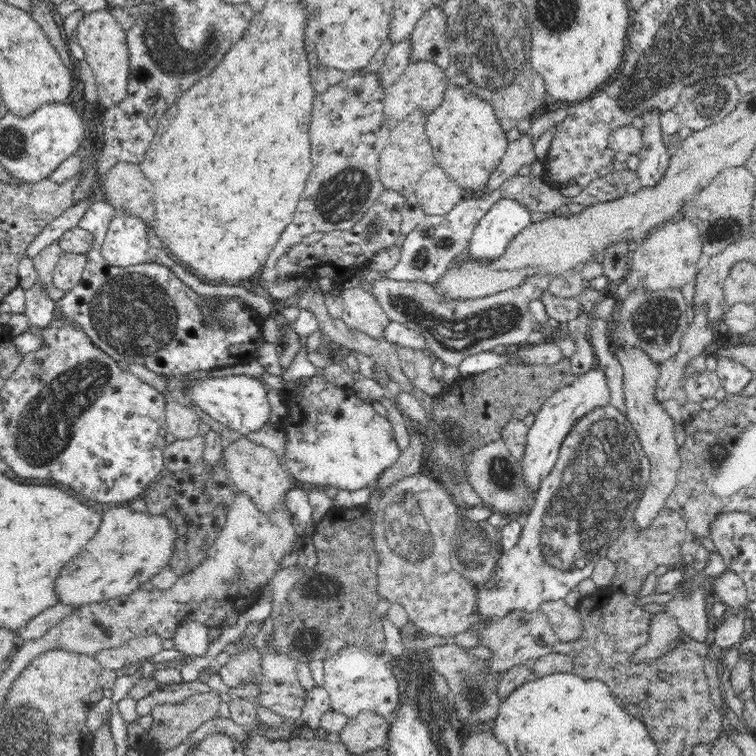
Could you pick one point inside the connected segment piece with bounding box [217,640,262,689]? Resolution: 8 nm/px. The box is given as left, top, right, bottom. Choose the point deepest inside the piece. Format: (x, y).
(244, 669)

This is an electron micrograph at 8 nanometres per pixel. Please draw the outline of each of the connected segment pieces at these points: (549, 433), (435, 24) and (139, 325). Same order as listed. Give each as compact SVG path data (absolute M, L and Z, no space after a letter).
M598 365L593 370L588 370L585 374L578 376L574 383L550 396L537 412L534 425L528 432L524 456L520 460L526 484L531 490L537 490L540 482L550 474L558 460L562 442L566 440L578 421L588 413L610 405L610 390L603 368L605 367Z
M443 7L429 8L418 20L410 38L410 62L432 61L440 69L448 68L451 54L446 47L447 19Z
M95 197L90 206L85 210L82 219L77 226L88 230L93 234L93 253L87 257L87 266L84 268L80 282L76 283L75 288L69 290L56 302L54 302L54 316L60 319L64 325L72 323L74 329L84 332L88 335L88 340L92 341L98 349L110 355L110 357L123 367L130 364L140 364L140 358L148 358L154 356L156 352L166 348L166 346L190 346L190 344L176 344L172 342L174 334L176 334L176 320L178 320L178 312L174 306L172 296L168 296L166 288L160 286L154 278L144 276L144 274L128 274L124 269L120 272L112 272L110 268L117 266L109 265L102 256L99 255L101 244L105 239L110 220L116 216L113 205L106 199Z

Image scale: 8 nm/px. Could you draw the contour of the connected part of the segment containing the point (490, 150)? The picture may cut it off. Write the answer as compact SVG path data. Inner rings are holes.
M461 81L445 88L444 102L428 116L426 134L436 154L436 162L454 183L468 191L468 195L480 192L486 186L508 146L495 107L486 101L483 93L464 87Z

